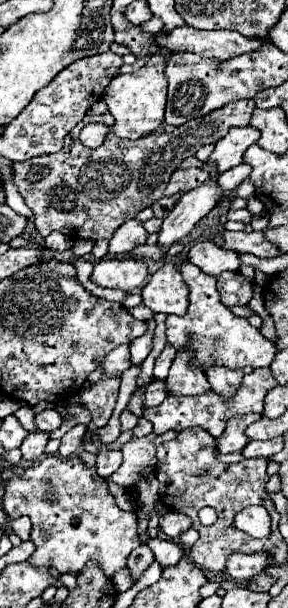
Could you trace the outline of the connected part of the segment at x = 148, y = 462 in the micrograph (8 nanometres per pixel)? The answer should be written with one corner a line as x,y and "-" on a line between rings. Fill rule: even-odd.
166,432
162,436
158,434
148,434
144,438
132,438
122,446
122,466
110,476
112,482
116,482
118,486
130,490
134,486
136,480
142,478
142,470
144,468
152,468
156,466
156,448
162,442
174,440
176,432

